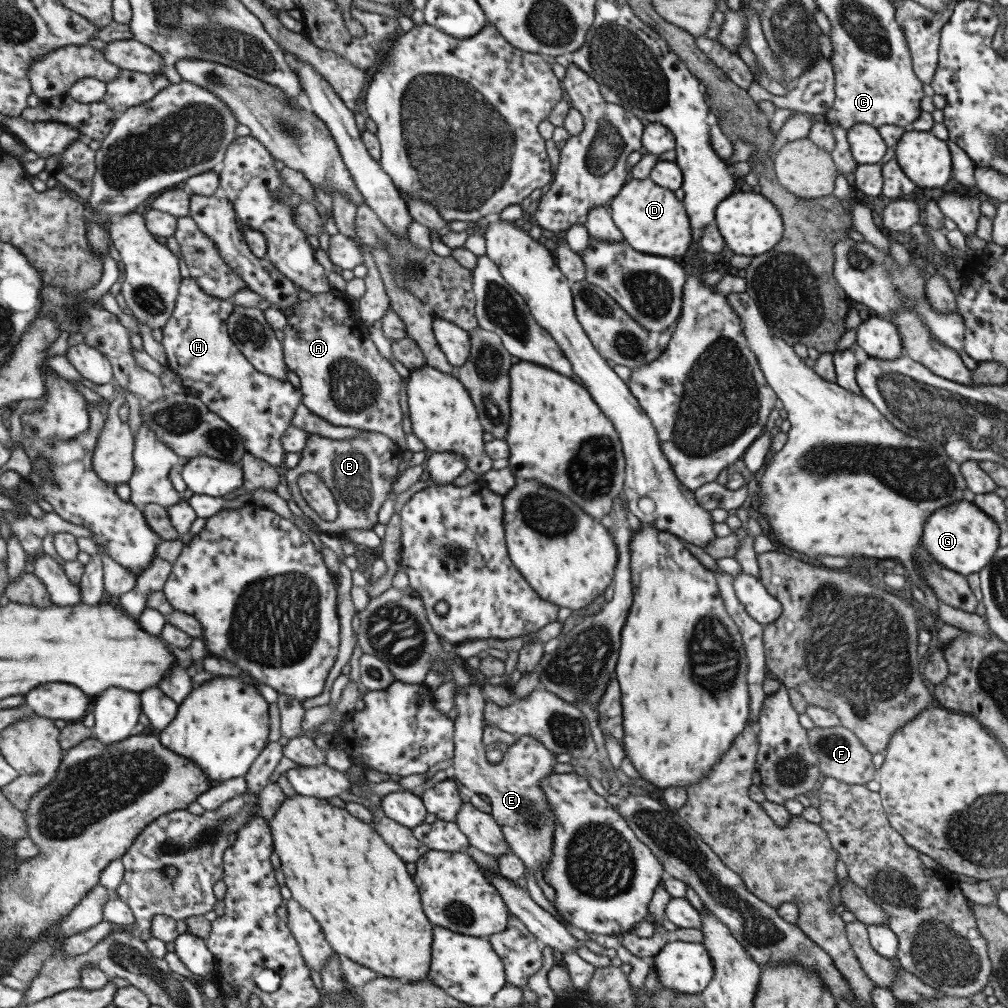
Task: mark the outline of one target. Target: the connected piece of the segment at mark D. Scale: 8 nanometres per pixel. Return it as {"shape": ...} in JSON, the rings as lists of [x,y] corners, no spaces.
{"shape":[[[632,178],[607,205],[622,240],[633,250],[669,259],[680,257],[689,250],[692,243],[691,227],[682,202],[673,195],[673,191],[657,186],[648,178]]]}

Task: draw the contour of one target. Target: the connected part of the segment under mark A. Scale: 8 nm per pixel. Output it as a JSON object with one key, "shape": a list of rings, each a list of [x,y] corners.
{"shape":[[[301,289],[297,290],[297,303],[293,305],[291,310],[287,310],[286,314],[286,324],[283,328],[282,332],[285,335],[284,340],[281,342],[283,358],[285,361],[285,366],[296,374],[299,378],[300,384],[300,392],[301,392],[301,404],[309,410],[311,414],[322,418],[327,424],[331,426],[343,426],[349,428],[357,428],[359,430],[378,432],[392,438],[400,448],[405,451],[406,444],[404,441],[403,430],[401,429],[401,410],[399,409],[399,390],[400,390],[400,382],[402,379],[397,375],[395,369],[387,359],[383,356],[379,355],[377,349],[375,349],[375,345],[369,338],[369,332],[367,330],[367,326],[362,323],[359,319],[358,314],[355,311],[351,311],[349,309],[349,302],[347,300],[339,300],[339,298],[335,298],[333,294],[330,293],[321,293],[317,295],[313,295],[309,292],[301,291]]]}

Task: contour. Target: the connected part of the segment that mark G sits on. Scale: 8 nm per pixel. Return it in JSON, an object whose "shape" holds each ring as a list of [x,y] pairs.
{"shape":[[[961,500],[937,508],[931,518],[927,518],[920,544],[943,568],[963,576],[977,574],[992,560],[993,553],[998,549],[1000,530],[997,527],[998,524],[980,508]]]}

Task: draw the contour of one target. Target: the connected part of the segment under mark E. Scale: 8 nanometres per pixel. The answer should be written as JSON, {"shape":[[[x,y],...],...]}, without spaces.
{"shape":[[[470,682],[466,687],[458,687],[453,695],[457,716],[452,722],[453,764],[448,773],[467,790],[488,798],[490,814],[499,825],[508,851],[521,860],[525,870],[532,876],[538,866],[543,876],[549,866],[554,822],[551,807],[545,801],[540,786],[553,773],[557,755],[545,749],[535,738],[521,736],[508,746],[498,764],[489,764],[481,743],[485,700],[480,689]]]}

